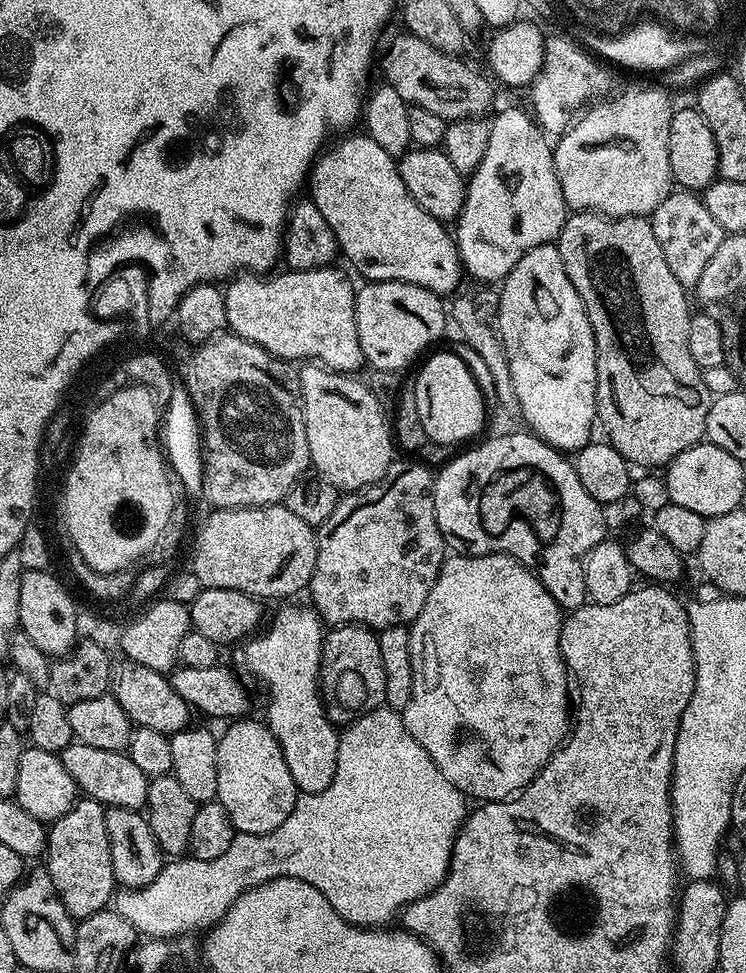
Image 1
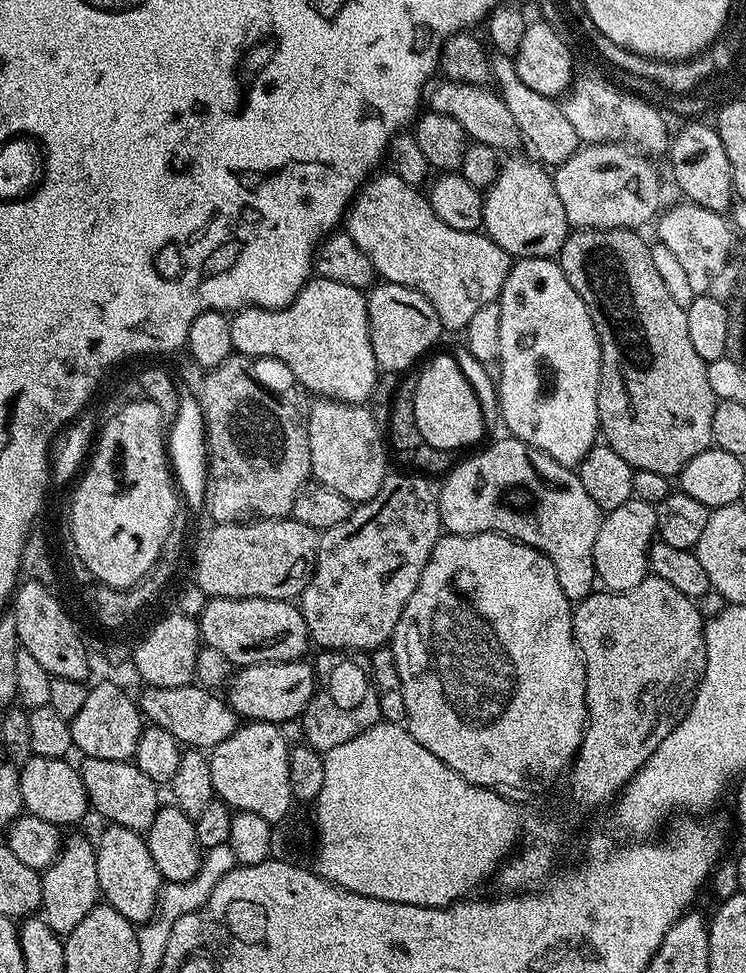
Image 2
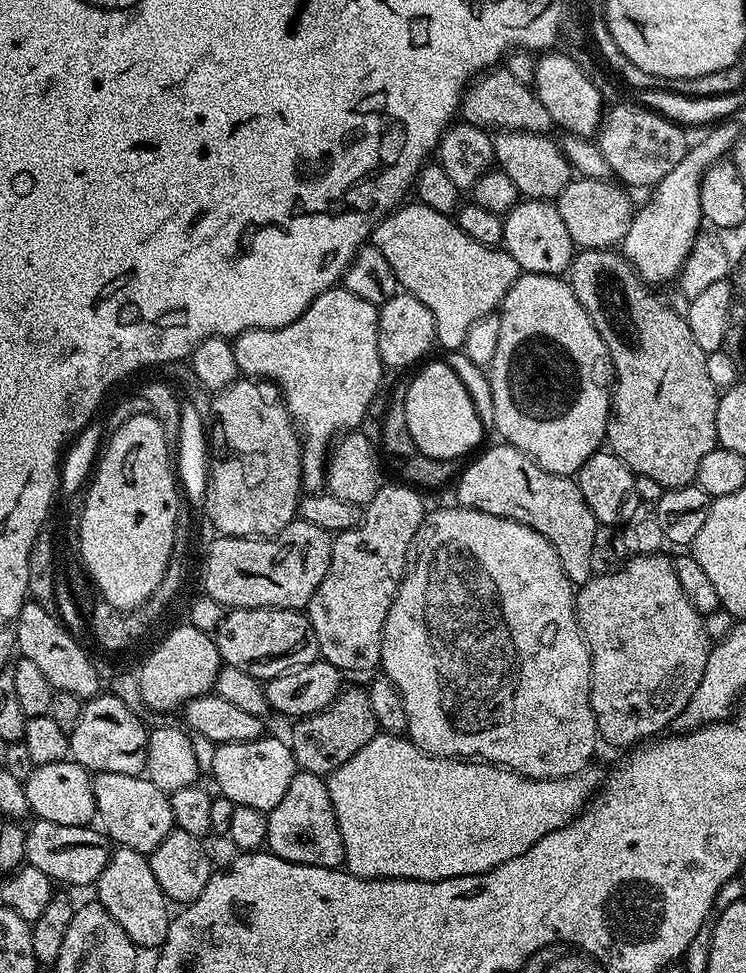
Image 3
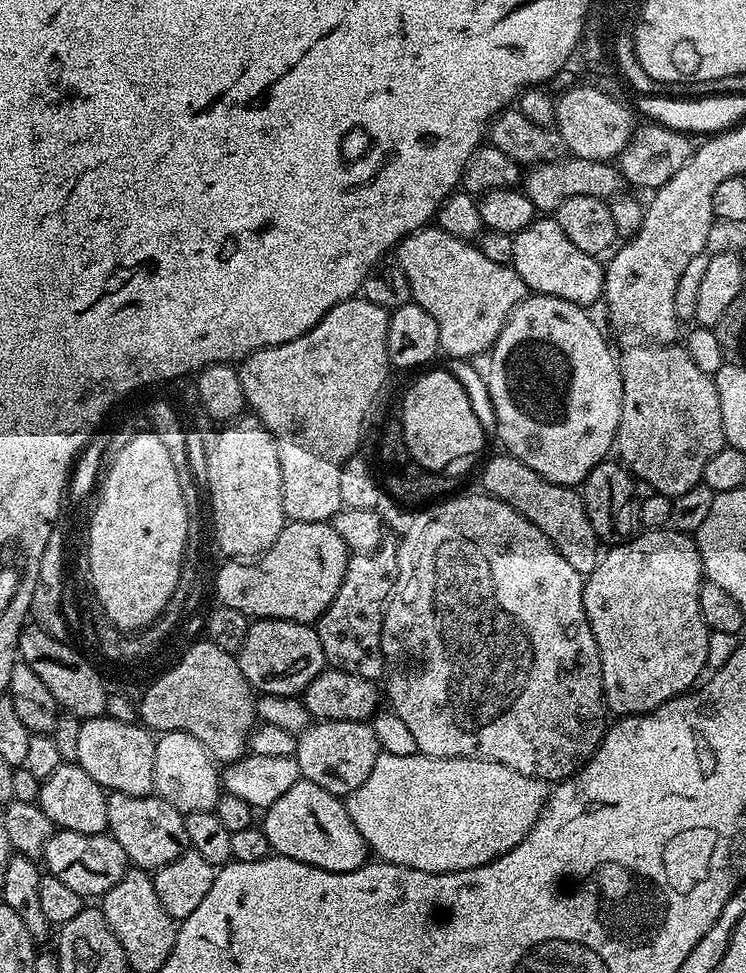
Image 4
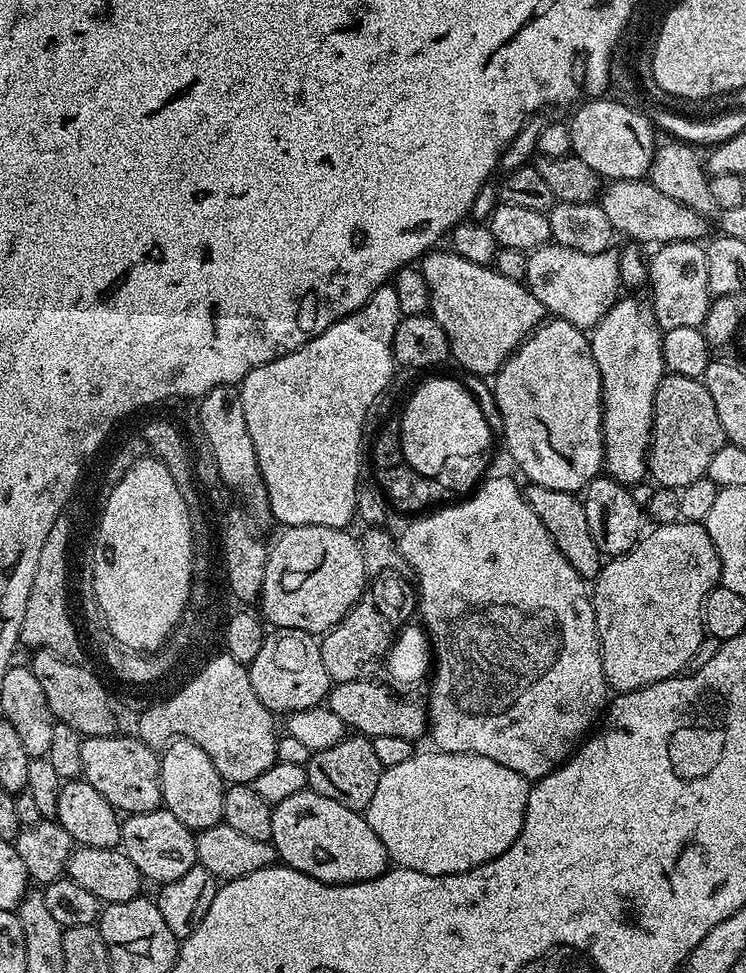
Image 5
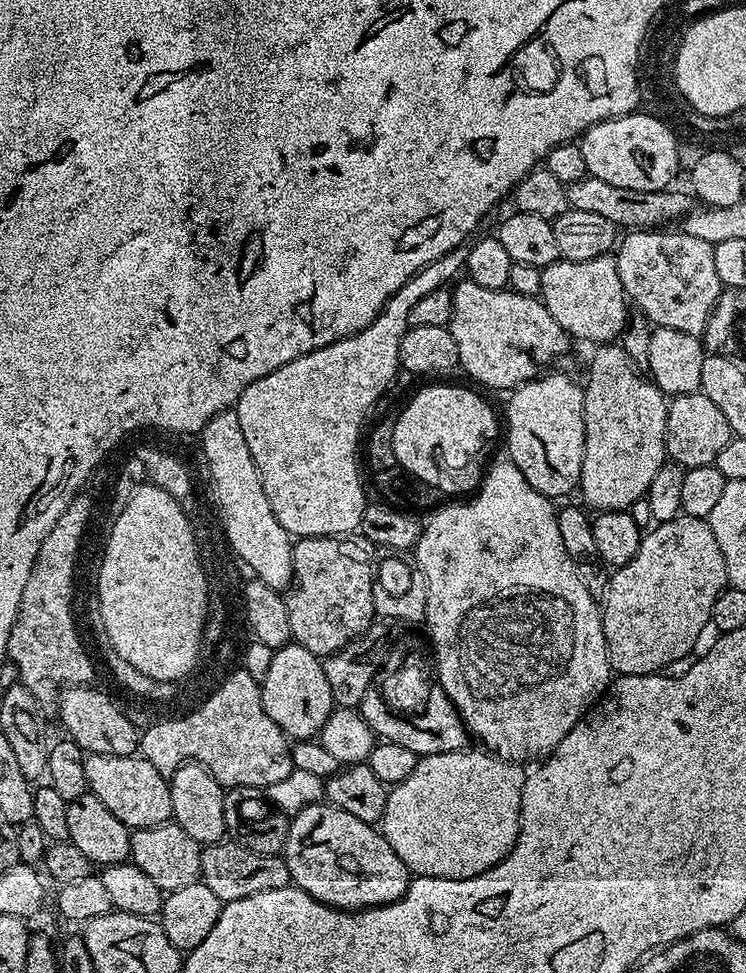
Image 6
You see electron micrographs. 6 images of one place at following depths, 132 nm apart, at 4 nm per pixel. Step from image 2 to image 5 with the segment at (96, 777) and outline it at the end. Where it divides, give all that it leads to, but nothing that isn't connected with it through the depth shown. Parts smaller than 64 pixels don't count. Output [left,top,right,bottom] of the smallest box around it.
[119,806,197,886]

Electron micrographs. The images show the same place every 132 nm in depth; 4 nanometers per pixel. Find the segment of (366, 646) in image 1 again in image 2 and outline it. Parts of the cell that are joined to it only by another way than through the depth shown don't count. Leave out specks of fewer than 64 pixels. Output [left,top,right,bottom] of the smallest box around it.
[302,650,382,754]

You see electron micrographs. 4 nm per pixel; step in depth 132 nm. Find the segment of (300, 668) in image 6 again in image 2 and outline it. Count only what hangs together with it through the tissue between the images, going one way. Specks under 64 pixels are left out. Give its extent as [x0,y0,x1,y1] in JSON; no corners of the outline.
[198,596,310,666]

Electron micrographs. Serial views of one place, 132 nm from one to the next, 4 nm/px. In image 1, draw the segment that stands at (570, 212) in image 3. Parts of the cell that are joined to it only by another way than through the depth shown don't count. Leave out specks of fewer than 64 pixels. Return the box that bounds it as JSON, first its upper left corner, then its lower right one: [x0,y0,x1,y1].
[552,88,674,218]

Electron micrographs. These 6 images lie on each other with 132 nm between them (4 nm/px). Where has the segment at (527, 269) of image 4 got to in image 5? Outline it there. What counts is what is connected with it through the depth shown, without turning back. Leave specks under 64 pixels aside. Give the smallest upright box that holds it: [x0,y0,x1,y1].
[526,242,622,330]

